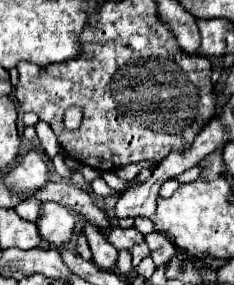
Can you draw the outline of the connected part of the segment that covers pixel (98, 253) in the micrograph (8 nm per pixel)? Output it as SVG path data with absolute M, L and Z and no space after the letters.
M84 225L82 233L86 235L88 239L88 245L92 249L92 261L100 267L100 269L112 269L116 265L116 257L118 257L118 251L106 241L104 233L94 227L94 225Z

